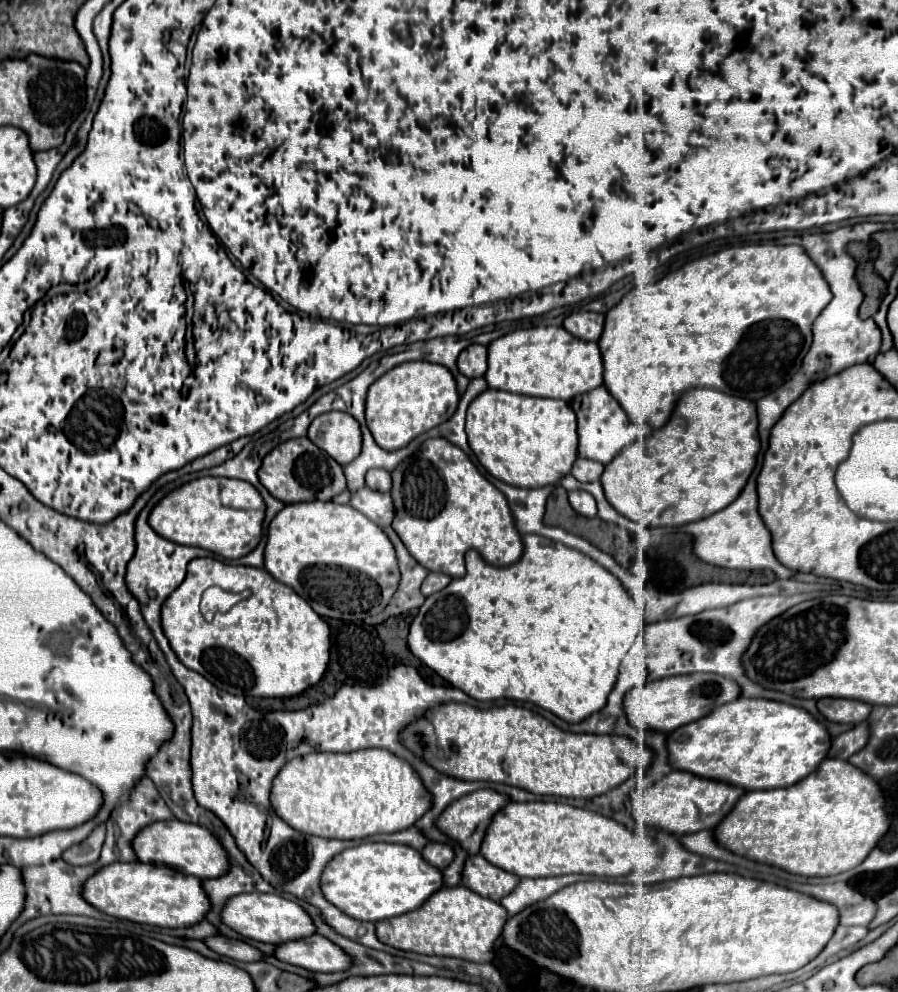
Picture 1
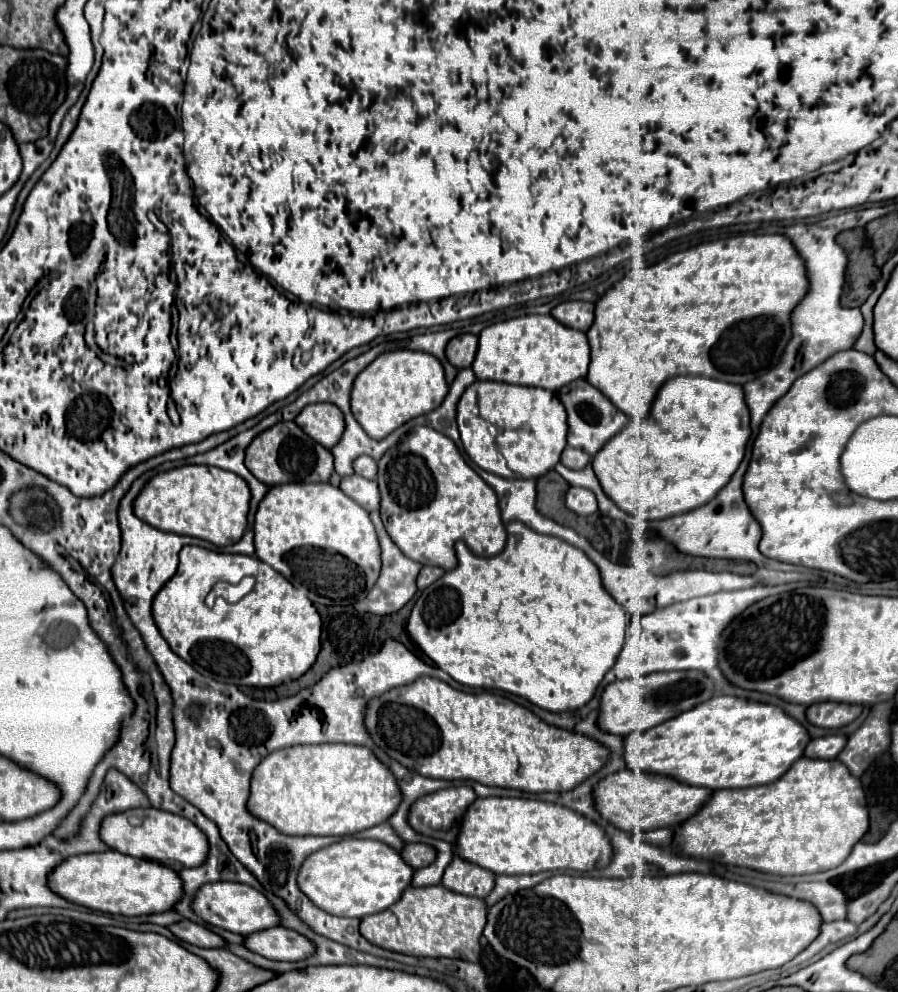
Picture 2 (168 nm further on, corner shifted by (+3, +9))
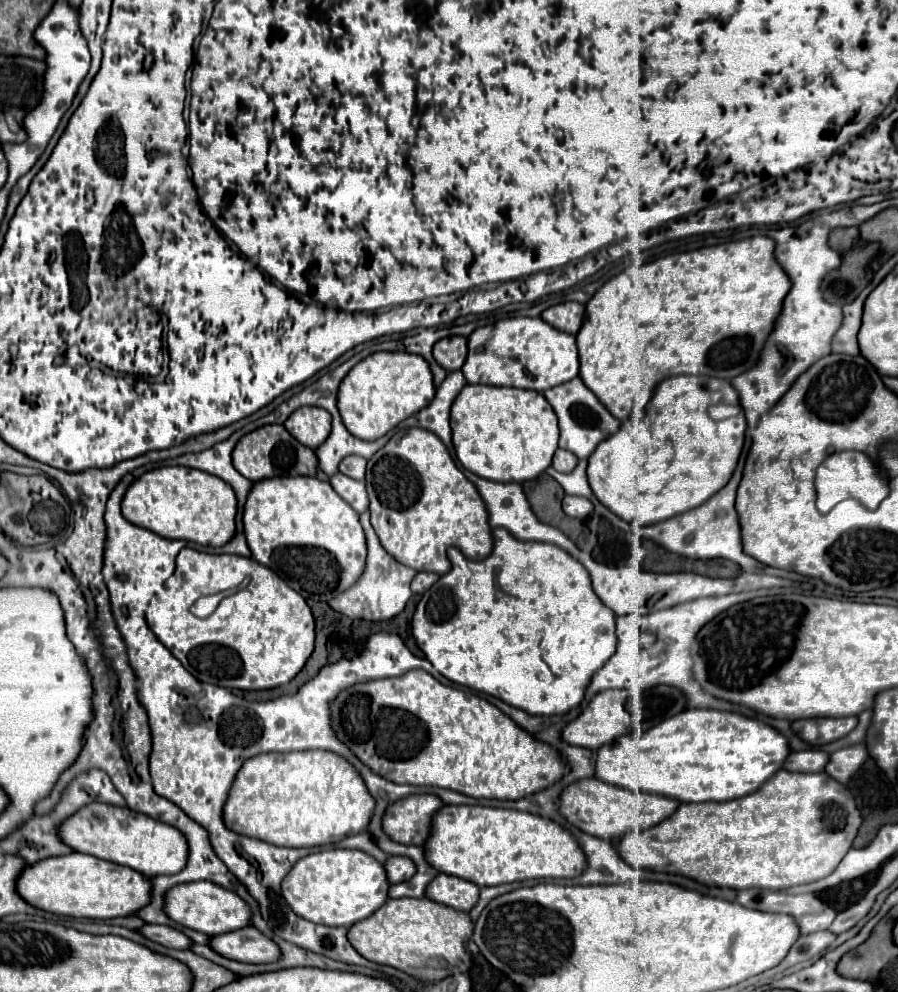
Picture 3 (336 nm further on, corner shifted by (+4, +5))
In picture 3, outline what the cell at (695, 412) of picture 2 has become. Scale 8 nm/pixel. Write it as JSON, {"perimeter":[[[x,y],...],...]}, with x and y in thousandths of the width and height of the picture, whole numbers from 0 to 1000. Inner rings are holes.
{"perimeter":[[[748,379],[748,381],[742,381],[737,383],[731,393],[728,393],[728,399],[726,403],[722,405],[722,411],[719,411],[719,419],[708,418],[708,414],[702,418],[699,423],[695,423],[690,429],[690,433],[686,438],[682,438],[679,442],[675,442],[664,454],[661,458],[657,460],[655,464],[655,486],[657,486],[657,492],[659,496],[664,498],[664,502],[675,510],[679,512],[686,520],[690,520],[693,524],[699,524],[704,526],[706,530],[722,530],[722,528],[731,528],[731,526],[737,526],[742,522],[748,522],[748,520],[755,520],[759,516],[766,516],[780,508],[784,508],[791,500],[795,500],[802,492],[806,492],[811,488],[811,484],[815,482],[815,476],[822,468],[822,462],[824,462],[824,456],[826,456],[826,450],[829,450],[829,435],[831,435],[831,421],[829,413],[824,408],[822,395],[817,393],[817,389],[808,383],[802,383],[802,381],[791,381],[791,379]]]}

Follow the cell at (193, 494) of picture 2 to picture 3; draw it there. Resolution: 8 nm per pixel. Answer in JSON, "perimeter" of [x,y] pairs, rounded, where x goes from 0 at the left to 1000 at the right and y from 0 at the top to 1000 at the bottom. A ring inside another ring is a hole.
{"perimeter":[[[183,470],[167,474],[158,478],[140,496],[136,504],[136,518],[143,526],[154,528],[163,534],[174,536],[183,542],[198,542],[198,544],[212,544],[227,550],[249,550],[263,534],[263,514],[265,504],[261,502],[258,490],[252,490],[247,482],[238,482],[236,478],[229,478],[225,474],[212,474],[207,470]]]}

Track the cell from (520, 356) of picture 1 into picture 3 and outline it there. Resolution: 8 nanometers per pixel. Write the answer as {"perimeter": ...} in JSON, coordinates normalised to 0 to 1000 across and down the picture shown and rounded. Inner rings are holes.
{"perimeter":[[[566,321],[548,329],[532,331],[521,341],[521,361],[514,375],[523,387],[570,387],[606,395],[644,379],[646,363],[641,339],[630,337],[606,325],[604,321]]]}

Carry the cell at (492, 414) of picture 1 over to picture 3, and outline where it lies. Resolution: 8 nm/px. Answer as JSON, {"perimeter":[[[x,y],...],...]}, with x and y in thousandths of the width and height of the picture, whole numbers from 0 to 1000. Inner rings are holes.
{"perimeter":[[[519,387],[503,407],[503,446],[512,468],[552,486],[584,486],[599,482],[621,454],[621,421],[606,397],[581,391]]]}

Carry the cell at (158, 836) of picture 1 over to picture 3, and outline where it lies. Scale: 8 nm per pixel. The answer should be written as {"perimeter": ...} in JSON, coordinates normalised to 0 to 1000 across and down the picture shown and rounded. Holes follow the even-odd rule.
{"perimeter":[[[102,808],[89,815],[67,833],[67,845],[85,859],[145,873],[160,883],[196,881],[207,873],[207,845],[203,845],[200,837],[183,829],[171,829],[171,825],[163,825],[163,821],[125,810]]]}

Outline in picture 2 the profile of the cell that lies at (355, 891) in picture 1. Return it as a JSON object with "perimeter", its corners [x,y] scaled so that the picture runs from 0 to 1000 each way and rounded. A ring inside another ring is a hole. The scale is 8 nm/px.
{"perimeter":[[[384,845],[369,853],[362,853],[346,863],[333,875],[333,897],[360,919],[384,925],[404,925],[420,921],[440,911],[449,897],[458,891],[460,877],[444,865],[444,859],[420,847]]]}

